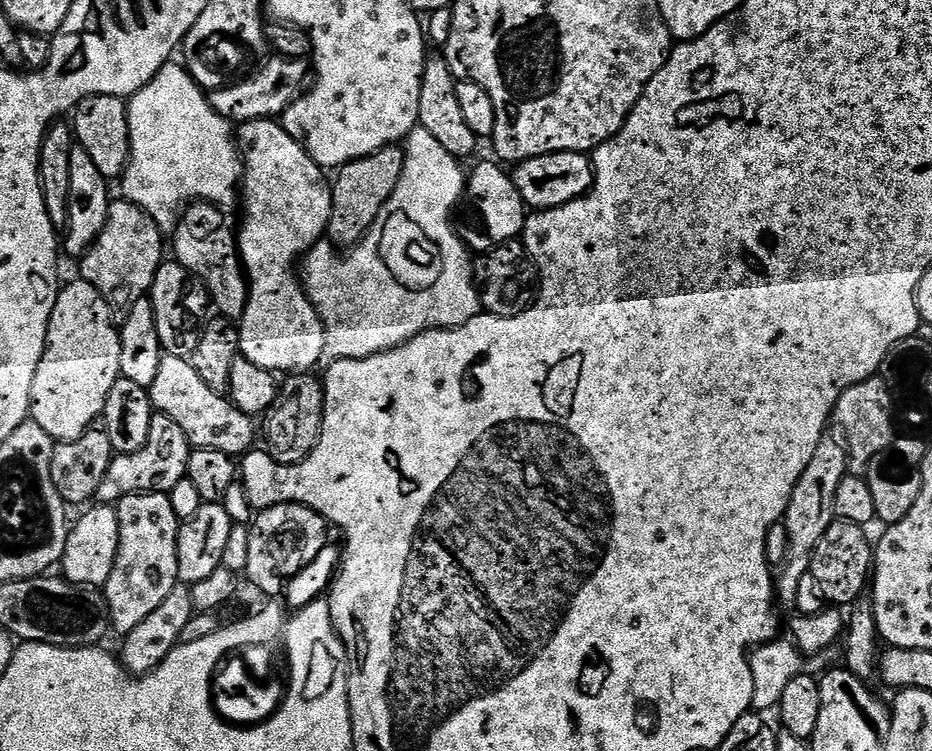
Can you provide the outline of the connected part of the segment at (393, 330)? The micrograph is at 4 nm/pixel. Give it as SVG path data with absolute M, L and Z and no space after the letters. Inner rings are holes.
M432 137L423 138L424 140L413 139L412 152L404 157L404 169L402 170L402 178L398 182L398 186L394 190L394 194L389 198L388 204L378 214L378 218L374 222L374 226L364 235L364 239L347 253L345 260L340 260L341 253L337 251L331 243L321 242L315 244L308 255L302 260L302 285L312 304L312 308L320 315L321 322L324 324L325 330L325 346L327 355L337 360L365 360L367 356L373 356L379 352L389 352L392 348L397 348L406 343L410 338L414 338L423 332L429 332L435 328L457 328L466 322L470 322L470 318L481 315L480 295L476 292L476 277L474 275L474 260L470 255L468 257L468 248L460 241L458 233L452 229L452 211L456 208L460 196L466 192L466 172L460 169L459 161L454 160L446 150L442 150L442 145Z

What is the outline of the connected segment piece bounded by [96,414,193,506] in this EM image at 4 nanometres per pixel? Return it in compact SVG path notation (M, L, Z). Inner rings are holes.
M153 415L150 426L150 438L138 454L113 455L110 470L98 490L96 500L101 505L115 505L122 498L134 496L137 492L163 492L171 494L174 486L182 482L188 475L188 463L192 453L192 443L186 438L182 426L174 422L174 418Z

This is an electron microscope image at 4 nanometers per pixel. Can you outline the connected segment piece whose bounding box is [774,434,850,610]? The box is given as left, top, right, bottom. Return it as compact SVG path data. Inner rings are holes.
M826 434L822 442L818 442L818 450L814 450L814 458L810 458L810 466L806 466L802 478L798 478L798 486L794 486L794 494L790 498L790 506L786 510L782 523L790 534L790 554L783 568L775 577L776 600L789 610L795 609L798 598L798 582L809 575L812 567L812 555L822 542L822 534L830 530L833 520L837 519L834 510L834 497L838 494L838 486L842 478L849 475L850 465L848 451L835 435Z

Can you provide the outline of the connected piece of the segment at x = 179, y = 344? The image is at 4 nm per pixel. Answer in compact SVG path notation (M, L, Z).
M165 262L161 264L158 274L154 274L150 299L158 338L165 353L170 356L191 357L210 319L208 287L181 264Z

